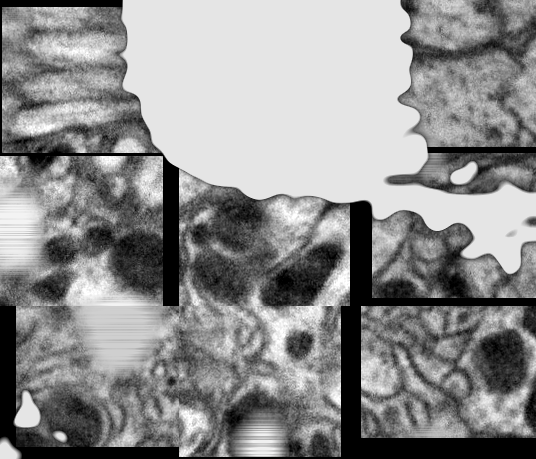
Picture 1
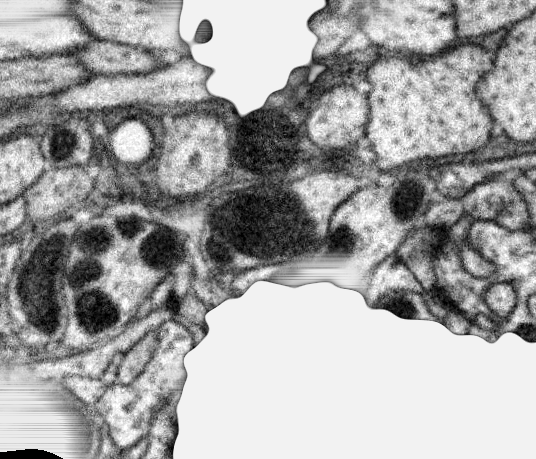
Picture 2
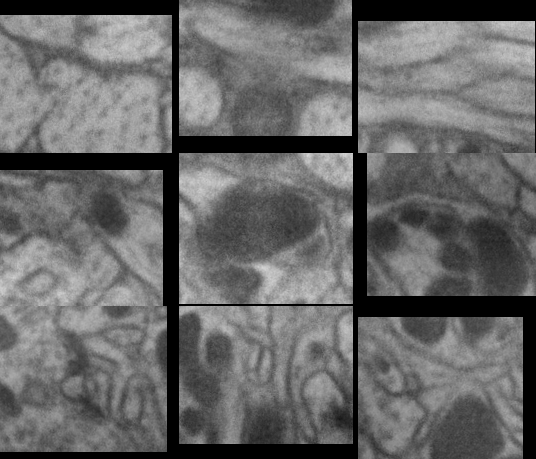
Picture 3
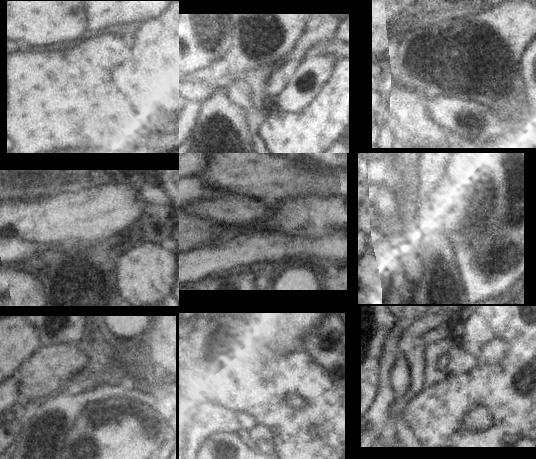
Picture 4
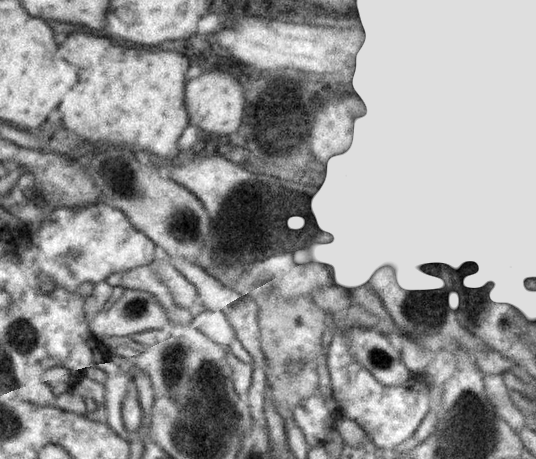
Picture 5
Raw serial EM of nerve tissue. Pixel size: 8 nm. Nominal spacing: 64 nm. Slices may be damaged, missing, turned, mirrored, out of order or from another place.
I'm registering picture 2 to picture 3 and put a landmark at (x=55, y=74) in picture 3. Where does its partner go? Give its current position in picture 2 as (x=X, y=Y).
(x=473, y=59)

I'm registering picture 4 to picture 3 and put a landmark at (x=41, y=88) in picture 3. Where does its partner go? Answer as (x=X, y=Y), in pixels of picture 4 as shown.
(x=128, y=68)

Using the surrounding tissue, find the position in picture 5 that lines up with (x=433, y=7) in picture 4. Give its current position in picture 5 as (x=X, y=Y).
(x=298, y=166)

